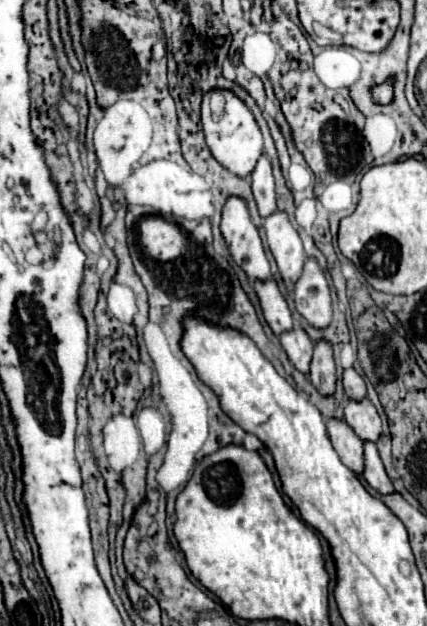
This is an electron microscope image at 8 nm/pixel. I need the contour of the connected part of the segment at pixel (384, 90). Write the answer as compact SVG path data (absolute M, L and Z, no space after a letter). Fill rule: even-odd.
M385 80L383 84L377 84L371 88L371 96L377 104L391 104L393 102L393 82Z

